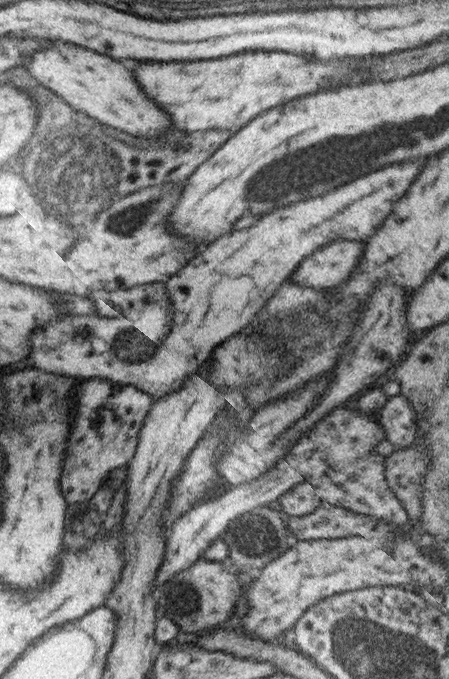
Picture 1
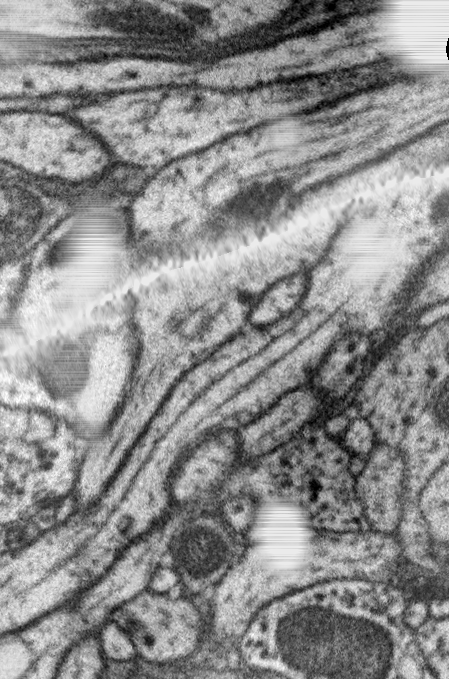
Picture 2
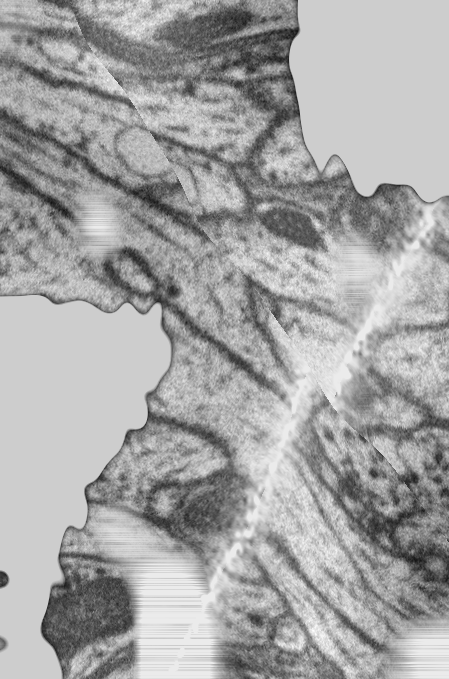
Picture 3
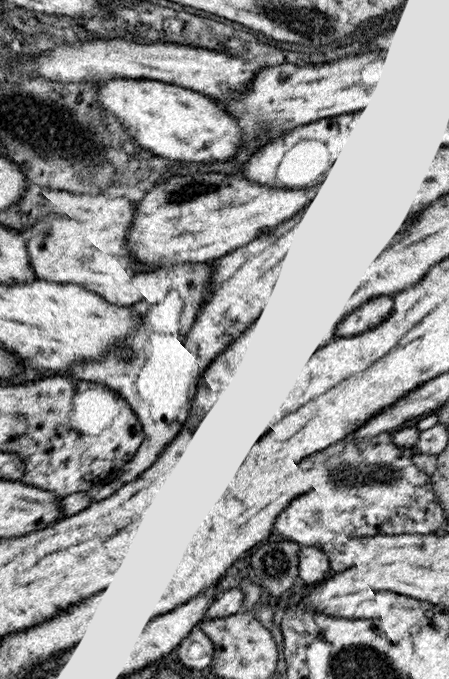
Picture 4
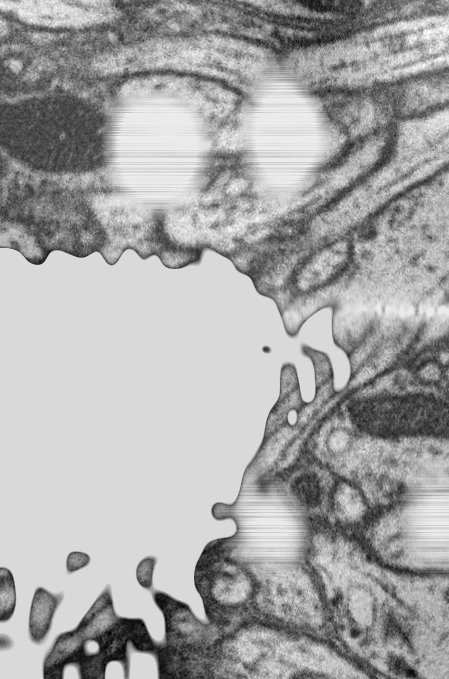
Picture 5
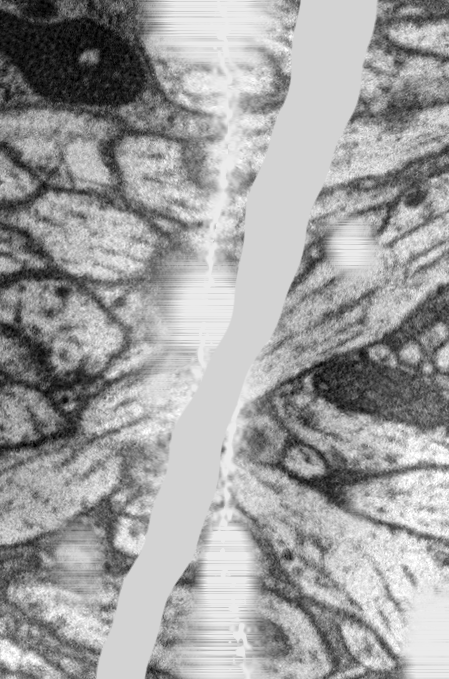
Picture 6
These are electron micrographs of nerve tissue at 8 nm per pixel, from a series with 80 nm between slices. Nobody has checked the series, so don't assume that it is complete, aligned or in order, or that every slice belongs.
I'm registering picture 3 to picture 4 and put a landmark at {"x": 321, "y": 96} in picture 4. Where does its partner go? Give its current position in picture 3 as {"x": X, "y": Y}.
{"x": 152, "y": 111}

